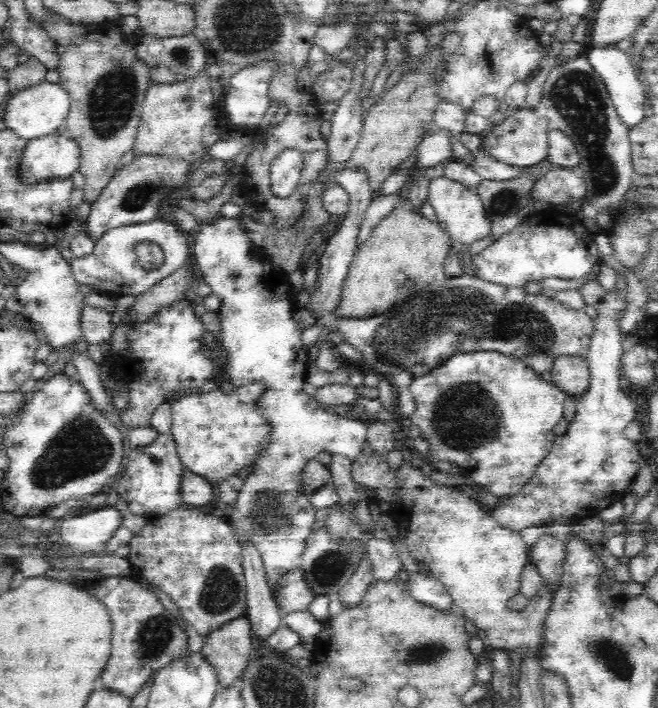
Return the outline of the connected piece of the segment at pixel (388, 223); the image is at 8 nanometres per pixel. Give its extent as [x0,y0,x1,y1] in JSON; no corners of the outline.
[333,204,451,319]

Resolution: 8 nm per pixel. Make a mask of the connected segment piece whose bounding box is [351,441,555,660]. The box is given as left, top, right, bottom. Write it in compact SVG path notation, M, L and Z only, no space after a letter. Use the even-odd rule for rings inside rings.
M368 441L352 460L351 475L357 485L372 490L378 488L374 492L380 500L388 500L388 504L398 502L398 506L406 508L408 530L405 530L404 540L410 556L424 564L444 585L454 600L454 609L460 608L462 616L488 636L489 646L508 651L516 660L526 658L526 655L534 655L539 660L543 624L555 596L552 587L543 583L539 593L521 612L506 606L510 598L519 594L521 572L529 560L529 549L522 541L521 531L498 523L488 508L482 508L464 490L434 483L427 470L414 468L409 461L403 461L394 473L387 457L378 457ZM396 490L402 490L398 500L392 498Z

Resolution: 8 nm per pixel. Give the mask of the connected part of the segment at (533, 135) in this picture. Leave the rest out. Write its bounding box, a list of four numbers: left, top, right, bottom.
[482,107,549,168]

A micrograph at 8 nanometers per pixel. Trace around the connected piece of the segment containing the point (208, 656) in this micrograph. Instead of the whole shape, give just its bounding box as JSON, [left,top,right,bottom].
[201,615,251,688]

